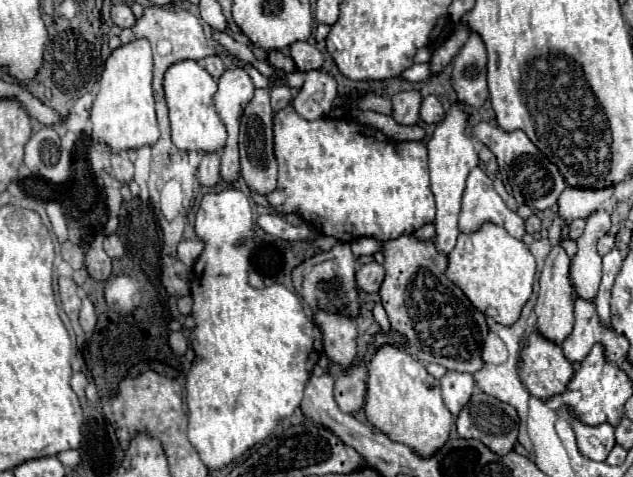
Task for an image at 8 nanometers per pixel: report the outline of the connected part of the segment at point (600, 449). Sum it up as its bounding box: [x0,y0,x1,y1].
[573,419,615,461]

